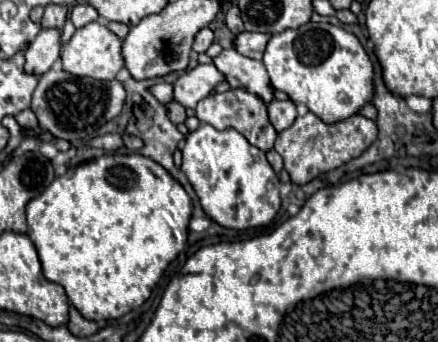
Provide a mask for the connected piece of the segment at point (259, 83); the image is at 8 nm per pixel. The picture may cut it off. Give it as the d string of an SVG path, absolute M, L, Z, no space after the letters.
M223 49L213 59L213 65L225 75L231 87L247 87L247 91L259 95L265 103L273 99L271 83L267 79L267 71L263 71L261 61L247 59L235 49Z

